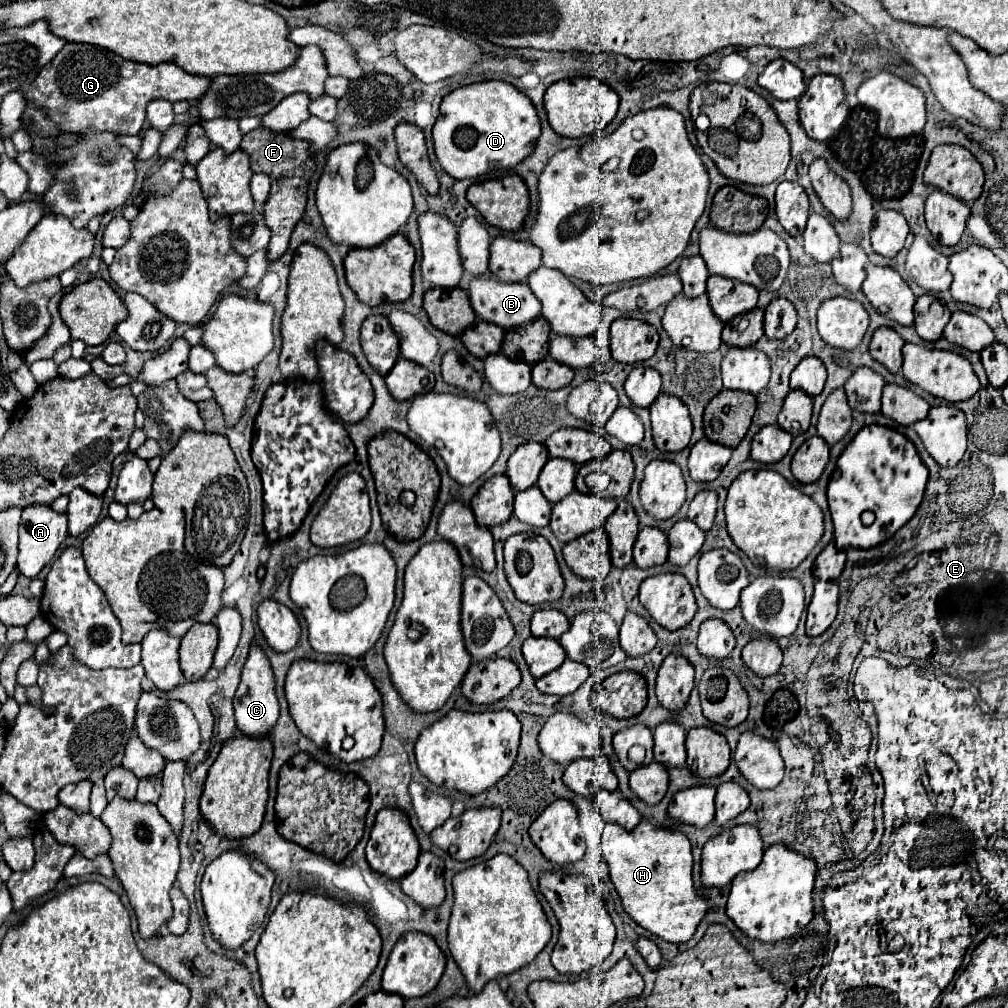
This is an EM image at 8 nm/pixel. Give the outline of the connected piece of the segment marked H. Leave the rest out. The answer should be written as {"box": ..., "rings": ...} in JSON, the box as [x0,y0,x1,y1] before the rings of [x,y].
{"box":[603,822,707,942],"rings":[[[641,822],[633,832],[607,824],[603,832],[603,858],[619,892],[625,912],[651,934],[667,942],[687,942],[707,912],[707,902],[693,890],[691,844],[681,832],[665,832]]]}

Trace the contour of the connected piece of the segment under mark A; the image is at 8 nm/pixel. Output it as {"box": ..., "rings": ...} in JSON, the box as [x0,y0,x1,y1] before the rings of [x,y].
{"box":[17,504,67,576],"rings":[[[31,504],[29,508],[23,510],[21,522],[19,522],[19,558],[17,558],[17,568],[23,576],[35,576],[39,570],[51,562],[55,556],[57,548],[61,542],[67,538],[67,516],[53,512],[51,506],[47,504]]]}

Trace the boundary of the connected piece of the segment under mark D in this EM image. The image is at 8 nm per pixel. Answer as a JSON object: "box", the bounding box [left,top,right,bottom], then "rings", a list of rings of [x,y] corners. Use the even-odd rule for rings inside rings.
{"box":[433,80,539,180],"rings":[[[503,80],[453,90],[443,98],[439,118],[433,126],[437,160],[455,180],[479,178],[495,170],[511,170],[533,152],[539,136],[539,118],[531,100]]]}

